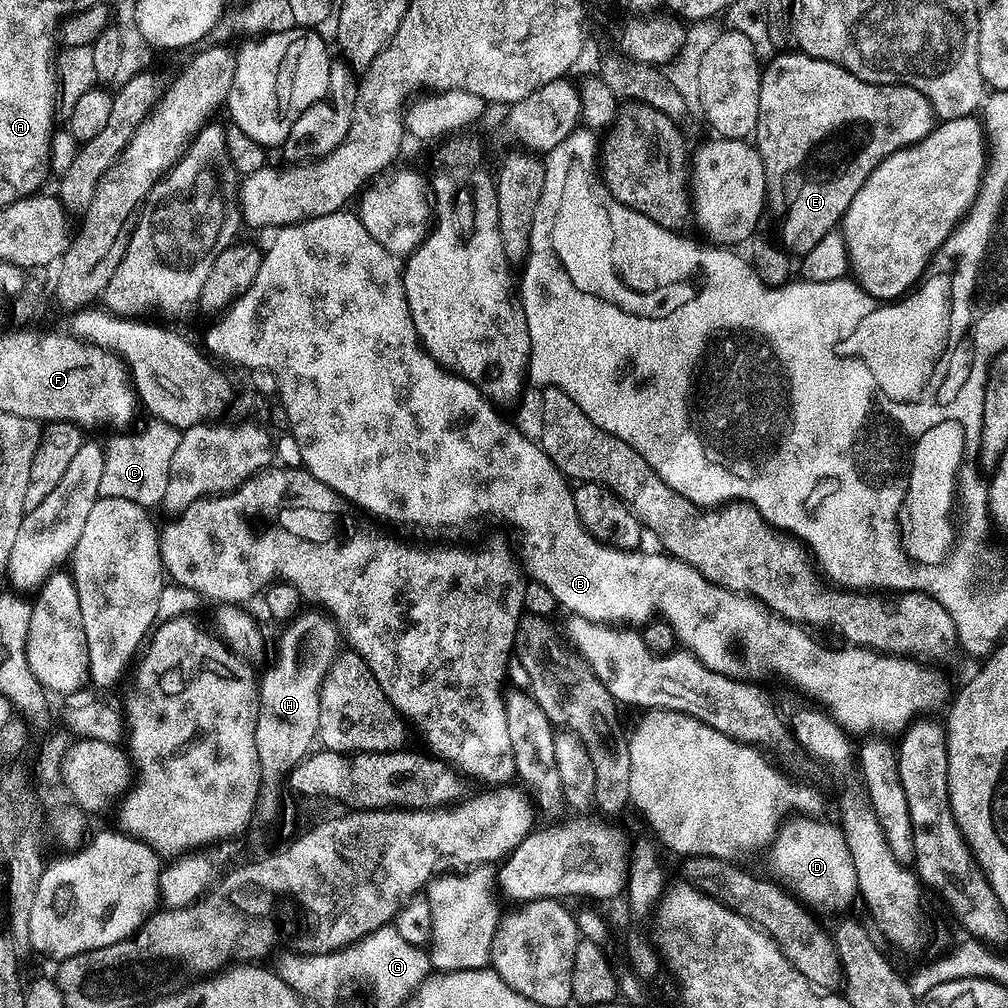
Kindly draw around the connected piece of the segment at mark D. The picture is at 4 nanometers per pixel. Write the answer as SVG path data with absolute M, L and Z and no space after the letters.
M816 818L793 819L777 833L770 846L771 852L775 875L784 877L783 883L805 905L825 904L832 908L836 900L848 900L857 895L857 866L851 862L843 830L835 823L822 824Z

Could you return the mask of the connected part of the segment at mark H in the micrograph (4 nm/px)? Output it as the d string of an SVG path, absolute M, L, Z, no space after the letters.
M323 611L304 612L293 615L287 621L288 629L280 636L276 644L276 657L272 665L265 670L264 676L259 677L260 709L254 730L254 742L258 746L260 771L265 777L272 776L275 772L283 773L300 763L305 756L313 751L314 741L318 736L318 714L320 713L320 687L328 667L336 659L342 648L342 633L335 620Z

